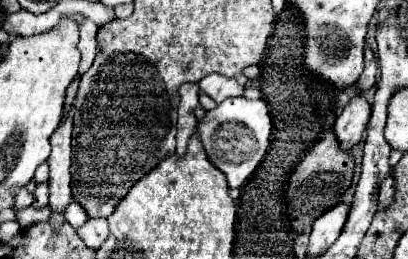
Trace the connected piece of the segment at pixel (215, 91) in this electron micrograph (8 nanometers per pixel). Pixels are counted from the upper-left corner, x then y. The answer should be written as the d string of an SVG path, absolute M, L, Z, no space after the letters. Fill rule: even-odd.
M206 75L200 83L200 89L212 97L216 103L222 103L228 97L240 97L244 93L244 89L238 85L236 79L228 79L222 75Z

